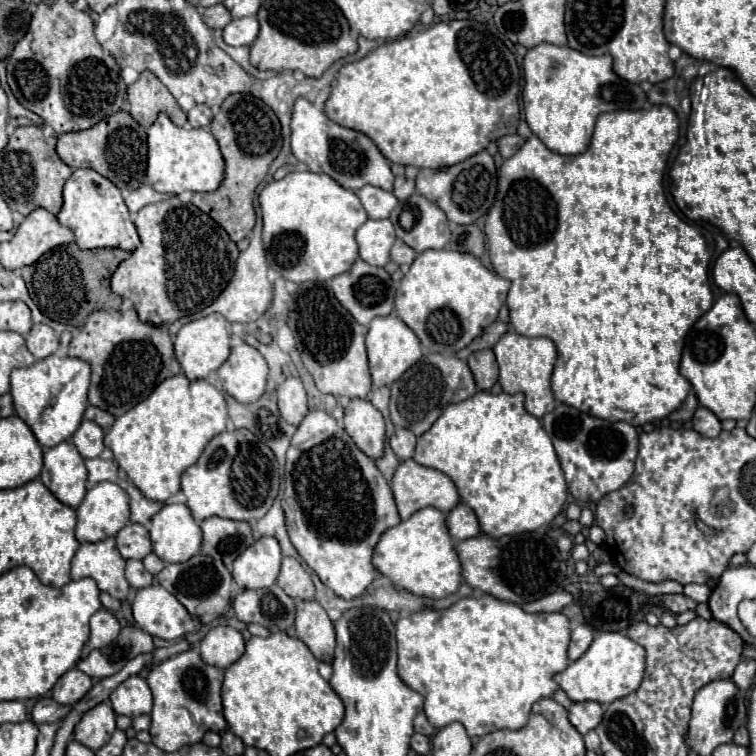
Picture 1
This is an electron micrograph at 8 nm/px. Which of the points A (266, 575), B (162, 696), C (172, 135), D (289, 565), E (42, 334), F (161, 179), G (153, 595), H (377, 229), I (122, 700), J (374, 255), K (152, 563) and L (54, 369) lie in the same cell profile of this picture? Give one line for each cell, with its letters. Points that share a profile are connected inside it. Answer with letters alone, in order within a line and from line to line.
A
B
C F
D
E
G
H J
I
K
L

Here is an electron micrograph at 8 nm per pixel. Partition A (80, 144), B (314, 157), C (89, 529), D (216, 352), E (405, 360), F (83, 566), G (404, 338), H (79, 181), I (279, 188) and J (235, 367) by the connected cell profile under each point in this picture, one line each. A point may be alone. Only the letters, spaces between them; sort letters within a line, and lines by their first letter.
A
B
C
D
E G
F
H
I
J

